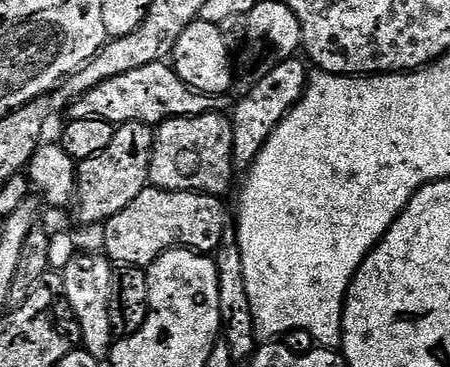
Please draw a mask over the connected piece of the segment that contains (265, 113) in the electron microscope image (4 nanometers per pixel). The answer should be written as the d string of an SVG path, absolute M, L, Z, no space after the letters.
M292 58L281 62L276 68L271 68L269 74L258 77L252 83L255 85L244 94L243 101L234 105L229 119L233 130L233 158L236 169L250 169L275 127L287 117L291 107L303 96L303 91L307 89L309 71L307 72L308 65L300 60Z

